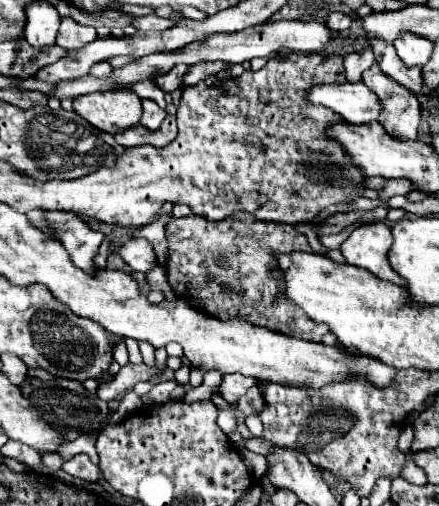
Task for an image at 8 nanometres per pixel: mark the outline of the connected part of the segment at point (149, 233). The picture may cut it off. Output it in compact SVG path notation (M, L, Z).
M164 213L156 221L148 223L146 227L140 227L132 233L132 237L144 237L144 239L148 239L154 245L158 263L162 267L166 267L166 237L164 237L164 227L166 227L166 223L168 223L170 217L172 217L172 213Z

